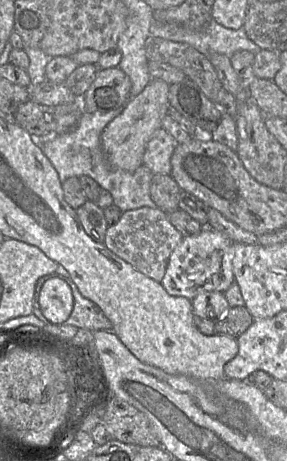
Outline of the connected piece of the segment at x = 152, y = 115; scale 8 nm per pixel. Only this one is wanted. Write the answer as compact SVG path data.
M152 79L141 93L125 103L123 111L105 127L101 134L101 145L112 167L134 171L143 165L147 143L154 132L162 127L163 118L168 114L169 86L163 80Z

